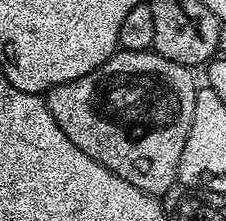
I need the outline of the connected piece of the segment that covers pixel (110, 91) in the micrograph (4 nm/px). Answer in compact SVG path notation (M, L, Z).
M119 50L108 58L108 62L96 66L96 70L92 70L92 74L84 74L84 78L76 78L72 82L64 82L60 86L50 89L45 93L44 99L52 118L56 118L56 126L60 126L60 130L64 130L64 134L68 134L68 139L74 145L80 146L80 150L84 150L84 154L88 154L88 158L100 162L100 166L104 166L112 174L124 178L124 182L132 182L132 186L136 186L136 190L144 190L149 196L162 198L165 197L164 194L170 187L178 184L180 154L184 154L184 142L188 142L188 130L192 126L192 110L196 110L196 94L200 84L199 81L194 81L194 76L190 72L193 71L187 65L172 62L153 50L148 52Z

